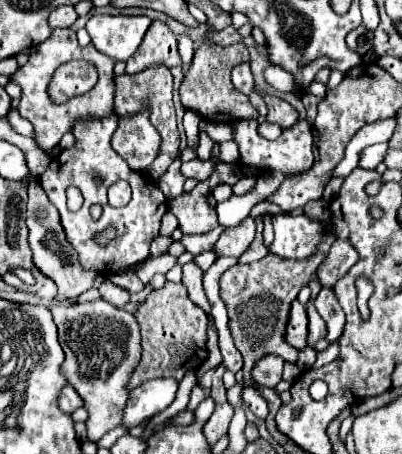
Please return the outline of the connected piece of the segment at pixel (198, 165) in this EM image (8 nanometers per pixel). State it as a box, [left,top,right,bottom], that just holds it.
[182,159,214,181]

